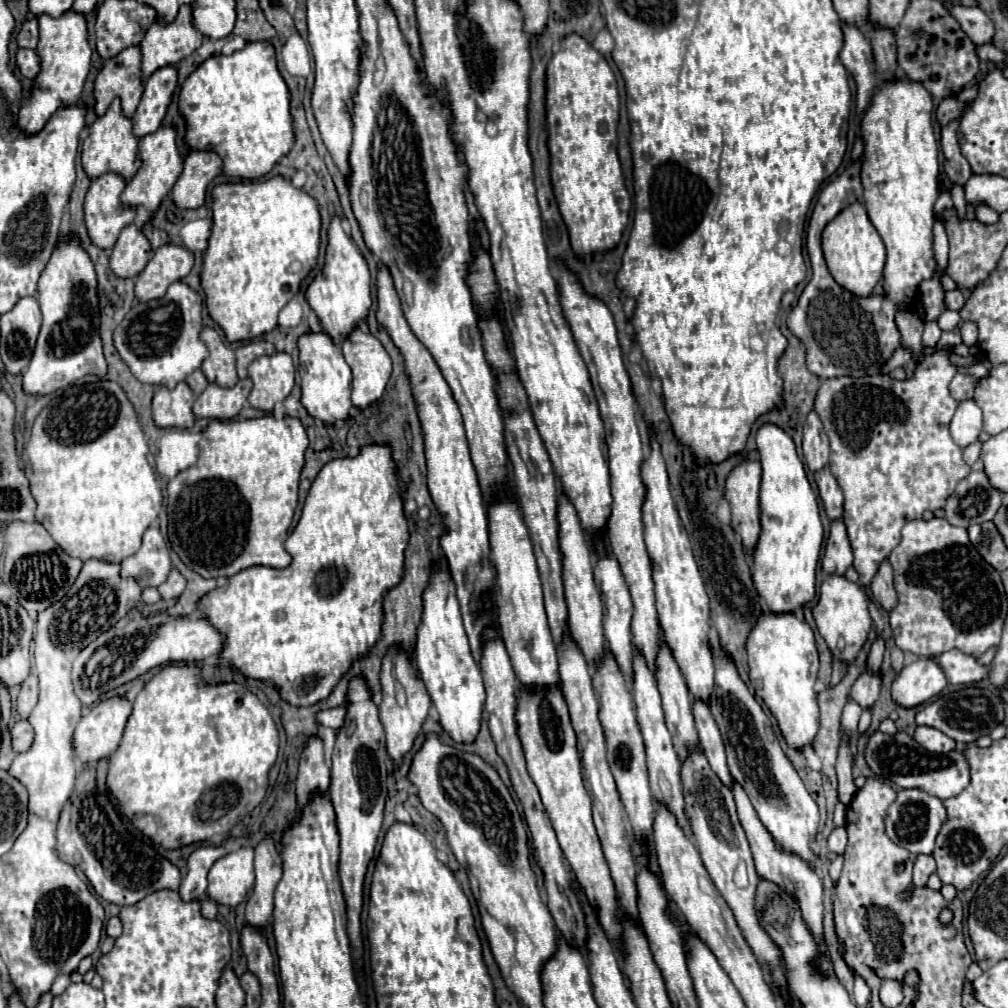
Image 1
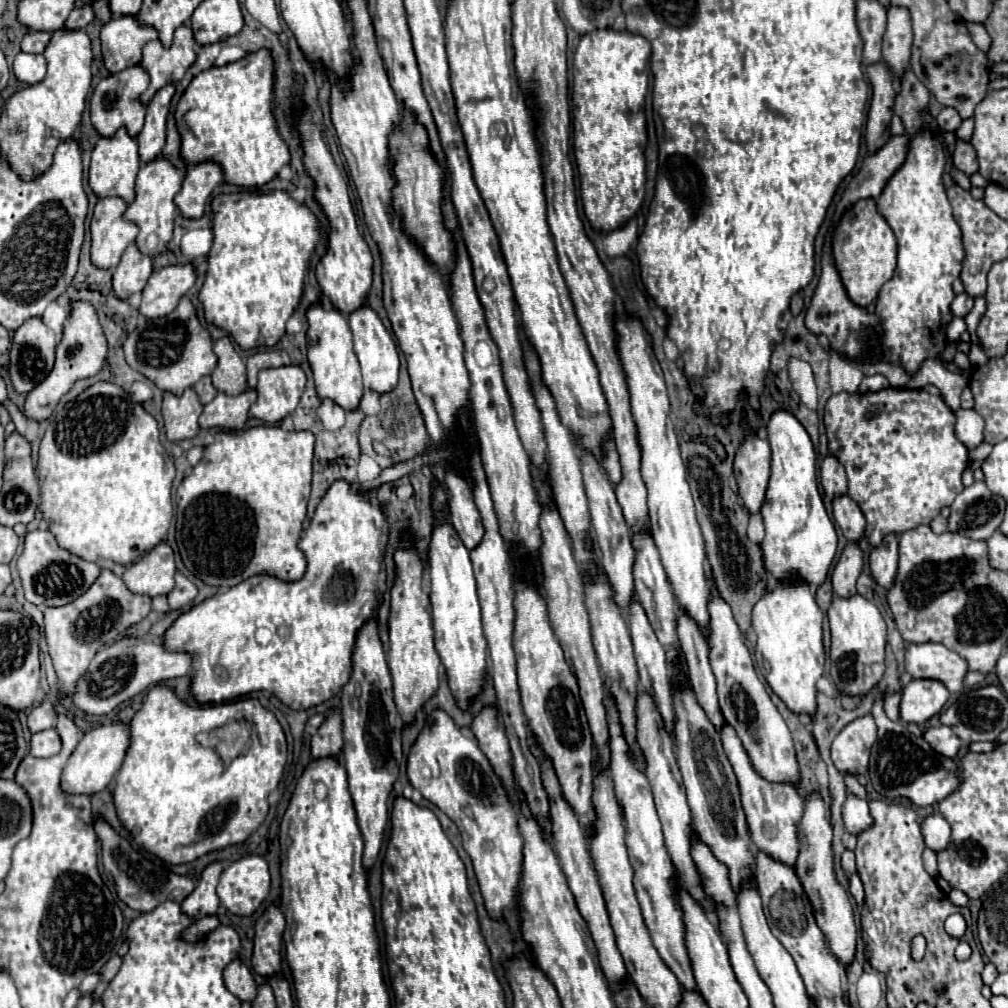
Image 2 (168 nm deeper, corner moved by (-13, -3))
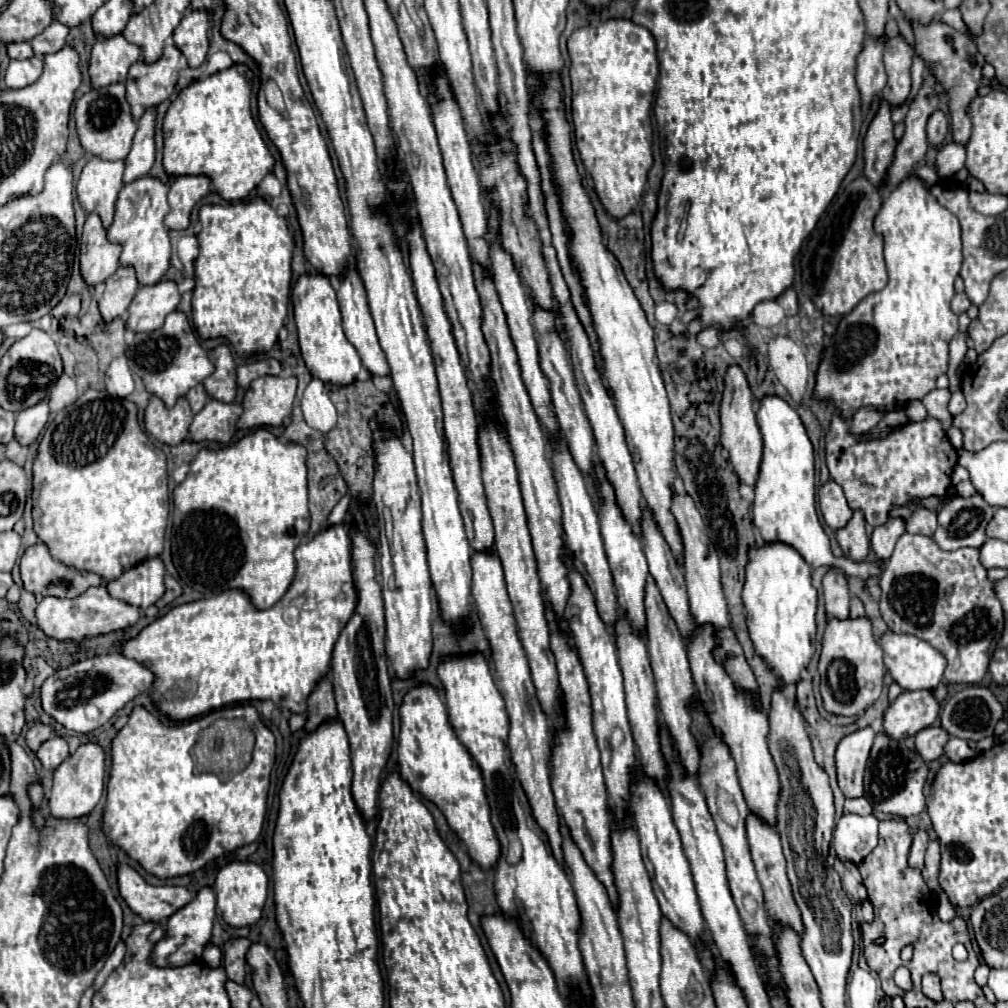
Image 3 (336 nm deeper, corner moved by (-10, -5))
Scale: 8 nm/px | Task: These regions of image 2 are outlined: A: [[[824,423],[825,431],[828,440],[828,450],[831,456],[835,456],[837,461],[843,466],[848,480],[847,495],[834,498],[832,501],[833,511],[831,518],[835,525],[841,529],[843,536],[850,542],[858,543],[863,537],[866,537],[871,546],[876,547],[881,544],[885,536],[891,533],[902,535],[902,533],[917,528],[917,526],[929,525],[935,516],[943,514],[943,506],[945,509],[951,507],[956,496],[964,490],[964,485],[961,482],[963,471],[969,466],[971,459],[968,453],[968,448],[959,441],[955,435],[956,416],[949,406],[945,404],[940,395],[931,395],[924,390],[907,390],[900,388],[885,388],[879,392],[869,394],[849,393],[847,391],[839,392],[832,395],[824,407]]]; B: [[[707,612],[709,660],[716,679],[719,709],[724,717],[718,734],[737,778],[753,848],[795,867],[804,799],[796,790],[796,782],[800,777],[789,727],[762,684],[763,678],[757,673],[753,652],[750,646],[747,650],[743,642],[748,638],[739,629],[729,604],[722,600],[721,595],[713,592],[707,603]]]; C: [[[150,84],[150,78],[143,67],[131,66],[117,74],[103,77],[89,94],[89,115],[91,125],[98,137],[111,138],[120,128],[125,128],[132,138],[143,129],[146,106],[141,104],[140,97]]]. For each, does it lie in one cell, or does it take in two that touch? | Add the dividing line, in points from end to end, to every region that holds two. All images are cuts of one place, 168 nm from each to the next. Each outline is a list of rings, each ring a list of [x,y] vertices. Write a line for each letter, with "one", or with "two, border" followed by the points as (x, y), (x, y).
A: two, border (847, 494), (858, 506), (865, 518), (864, 534), (866, 536)
B: two, border (724, 721), (740, 739), (749, 761), (758, 773), (771, 781), (795, 785)
C: one

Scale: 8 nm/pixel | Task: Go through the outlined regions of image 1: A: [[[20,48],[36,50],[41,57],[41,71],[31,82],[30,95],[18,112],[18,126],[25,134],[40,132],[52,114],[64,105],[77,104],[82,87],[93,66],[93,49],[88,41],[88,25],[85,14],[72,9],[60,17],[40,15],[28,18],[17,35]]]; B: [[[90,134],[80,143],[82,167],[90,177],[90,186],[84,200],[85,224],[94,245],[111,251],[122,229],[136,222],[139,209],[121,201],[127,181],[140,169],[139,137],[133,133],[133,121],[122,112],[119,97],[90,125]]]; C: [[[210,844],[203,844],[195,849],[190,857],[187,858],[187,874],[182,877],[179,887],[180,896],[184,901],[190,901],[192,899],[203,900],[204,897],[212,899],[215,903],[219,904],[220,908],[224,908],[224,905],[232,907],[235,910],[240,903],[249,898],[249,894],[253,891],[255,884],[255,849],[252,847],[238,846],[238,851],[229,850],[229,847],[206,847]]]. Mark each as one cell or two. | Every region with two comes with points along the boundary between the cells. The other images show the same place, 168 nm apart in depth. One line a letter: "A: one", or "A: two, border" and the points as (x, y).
A: two, border (37, 17), (38, 42), (36, 49)
B: two, border (91, 180), (95, 176), (111, 170), (117, 172), (126, 182)
C: two, border (229, 850), (209, 869), (206, 875), (206, 896)

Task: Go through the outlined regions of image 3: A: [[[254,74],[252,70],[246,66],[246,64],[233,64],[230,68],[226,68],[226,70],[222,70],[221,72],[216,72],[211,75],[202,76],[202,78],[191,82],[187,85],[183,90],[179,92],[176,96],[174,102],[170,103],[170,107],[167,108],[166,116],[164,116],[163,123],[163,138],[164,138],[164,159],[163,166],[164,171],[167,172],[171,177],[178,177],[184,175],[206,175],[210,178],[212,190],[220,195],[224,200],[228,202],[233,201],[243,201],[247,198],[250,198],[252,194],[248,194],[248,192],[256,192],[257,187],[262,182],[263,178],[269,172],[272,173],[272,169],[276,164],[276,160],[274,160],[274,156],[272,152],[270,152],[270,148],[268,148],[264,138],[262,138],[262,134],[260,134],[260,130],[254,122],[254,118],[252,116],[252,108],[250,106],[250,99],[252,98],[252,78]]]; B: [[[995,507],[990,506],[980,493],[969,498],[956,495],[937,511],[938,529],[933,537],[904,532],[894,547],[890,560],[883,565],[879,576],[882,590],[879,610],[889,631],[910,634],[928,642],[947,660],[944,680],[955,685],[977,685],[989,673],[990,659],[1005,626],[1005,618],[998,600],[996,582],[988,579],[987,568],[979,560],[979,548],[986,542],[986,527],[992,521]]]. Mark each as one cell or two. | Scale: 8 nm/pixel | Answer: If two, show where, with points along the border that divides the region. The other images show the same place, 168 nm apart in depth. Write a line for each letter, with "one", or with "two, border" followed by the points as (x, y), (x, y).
A: one
B: two, border (933, 536), (935, 542), (942, 549), (953, 550), (963, 546), (972, 546), (978, 549)

